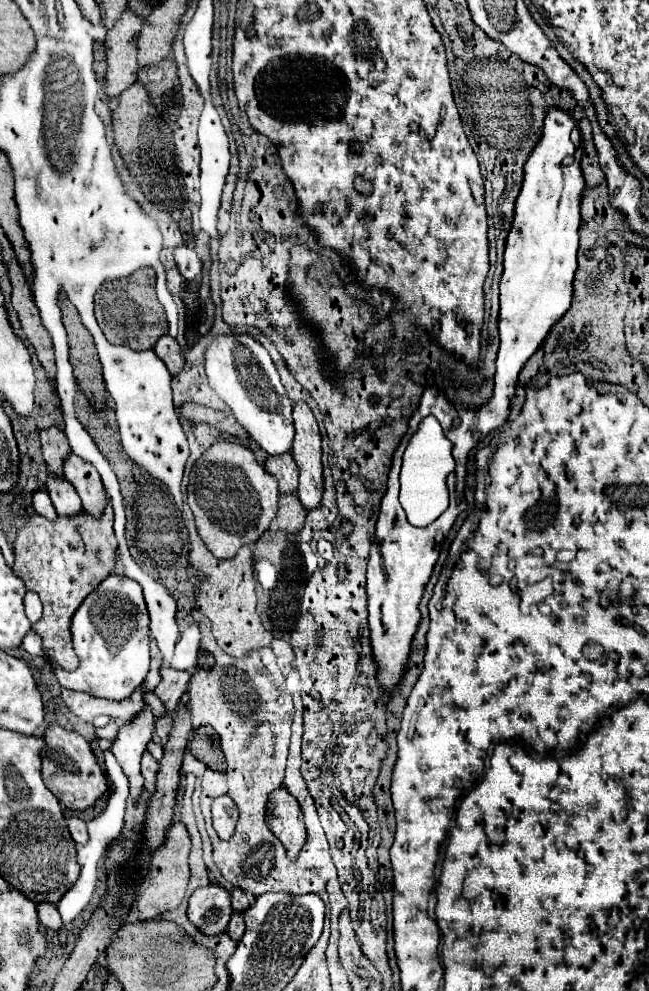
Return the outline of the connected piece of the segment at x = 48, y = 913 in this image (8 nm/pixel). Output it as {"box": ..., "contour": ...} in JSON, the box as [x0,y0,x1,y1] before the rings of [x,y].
{"box":[37,902,63,930],"contour":[[[47,902],[45,904],[39,904],[37,906],[37,914],[39,914],[41,924],[45,928],[49,928],[49,930],[57,930],[57,928],[63,926],[61,916],[59,916],[59,912],[57,912],[57,908],[53,904],[47,904]]]}

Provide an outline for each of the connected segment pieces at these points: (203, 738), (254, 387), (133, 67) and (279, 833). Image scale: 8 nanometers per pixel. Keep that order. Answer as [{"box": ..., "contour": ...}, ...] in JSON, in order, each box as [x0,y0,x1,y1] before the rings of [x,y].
[{"box":[189,726,227,770],"contour":[[[201,726],[195,730],[193,740],[189,742],[189,752],[213,770],[225,770],[225,766],[227,766],[225,756],[219,746],[219,738],[217,738],[215,730],[211,730],[209,726]]]},{"box":[205,336,295,454],"contour":[[[221,336],[205,352],[205,368],[211,388],[233,410],[237,422],[269,454],[291,452],[295,426],[291,420],[293,404],[279,380],[269,352],[249,336]]]},{"box":[105,10,143,98],"contour":[[[125,10],[117,24],[107,30],[105,52],[107,52],[107,88],[109,98],[119,96],[125,88],[137,82],[139,62],[137,62],[137,38],[143,28],[143,20],[133,12]]]},{"box":[267,788,307,860],"contour":[[[279,788],[269,796],[267,826],[283,842],[287,856],[295,860],[307,840],[307,832],[299,802],[285,788]]]}]

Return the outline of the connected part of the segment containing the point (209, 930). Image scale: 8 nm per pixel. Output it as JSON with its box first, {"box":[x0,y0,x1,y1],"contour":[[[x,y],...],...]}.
{"box":[187,884,231,936],"contour":[[[217,884],[197,888],[189,898],[187,918],[199,926],[205,936],[219,936],[225,932],[231,914],[231,894]]]}

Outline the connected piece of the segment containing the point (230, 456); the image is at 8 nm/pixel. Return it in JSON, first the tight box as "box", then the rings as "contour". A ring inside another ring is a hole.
{"box":[189,442,277,558],"contour":[[[217,442],[193,464],[189,476],[189,506],[199,536],[217,558],[231,558],[241,546],[255,544],[277,516],[277,482],[255,460],[253,452],[235,442]]]}

